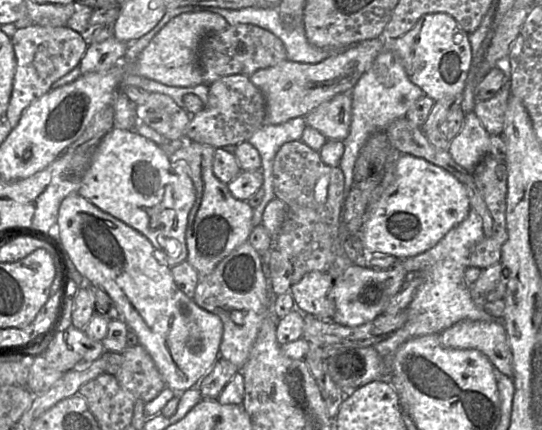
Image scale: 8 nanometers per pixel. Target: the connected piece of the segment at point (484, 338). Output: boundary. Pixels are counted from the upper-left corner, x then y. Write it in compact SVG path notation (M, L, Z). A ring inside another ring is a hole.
M461 320L443 330L439 336L447 348L482 352L497 371L512 378L513 355L501 320Z

